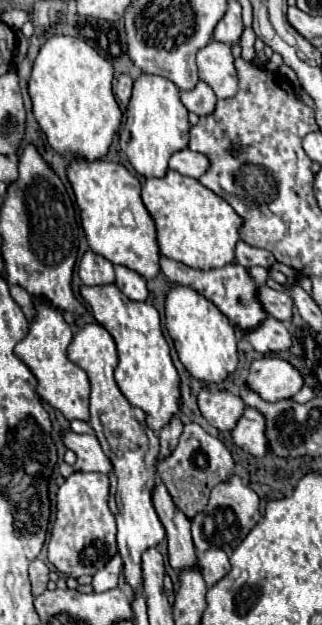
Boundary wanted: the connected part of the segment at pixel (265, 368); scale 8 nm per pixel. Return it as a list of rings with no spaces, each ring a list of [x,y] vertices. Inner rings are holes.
[[[261,357],[251,363],[245,383],[263,401],[273,403],[291,399],[303,387],[303,377],[291,363],[279,357]]]

